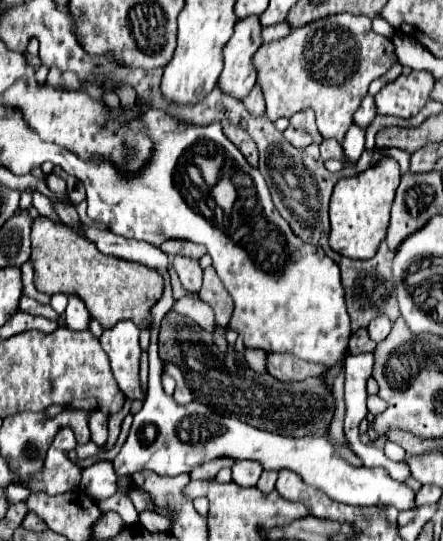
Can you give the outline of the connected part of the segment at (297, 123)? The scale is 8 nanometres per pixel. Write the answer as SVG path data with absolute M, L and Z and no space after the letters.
M301 111L301 113L293 115L293 117L291 117L291 125L293 125L293 127L303 127L303 129L307 129L307 133L313 137L313 141L315 141L317 145L323 141L323 137L321 137L321 133L317 131L317 125L315 125L315 115L313 115L313 111Z

